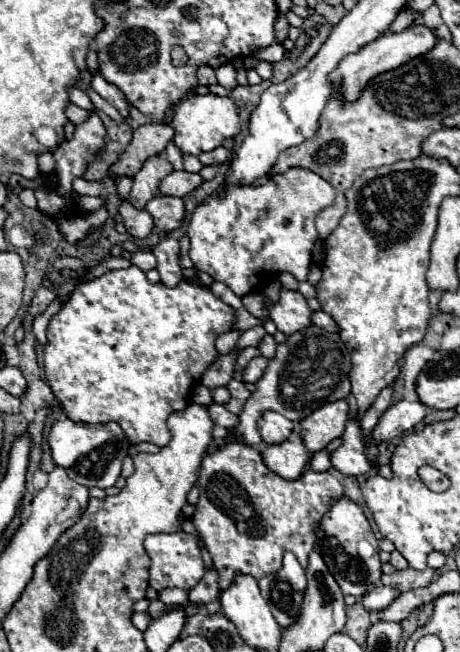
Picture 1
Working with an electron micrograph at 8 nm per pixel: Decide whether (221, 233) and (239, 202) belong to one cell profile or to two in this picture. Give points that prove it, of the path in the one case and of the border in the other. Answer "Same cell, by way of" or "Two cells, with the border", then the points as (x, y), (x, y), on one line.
Same cell, by way of (223, 220), (235, 194)

